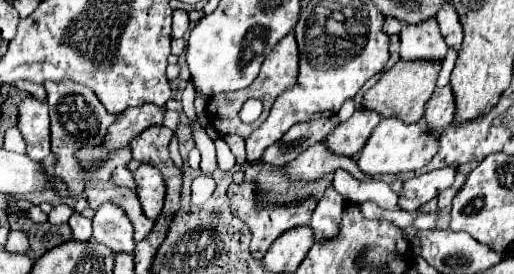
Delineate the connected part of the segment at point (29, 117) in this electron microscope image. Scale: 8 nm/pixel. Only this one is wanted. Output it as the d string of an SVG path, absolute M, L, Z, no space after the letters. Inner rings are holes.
M36 99L22 101L18 129L28 145L30 159L42 161L46 155L50 155L50 117L46 103Z

